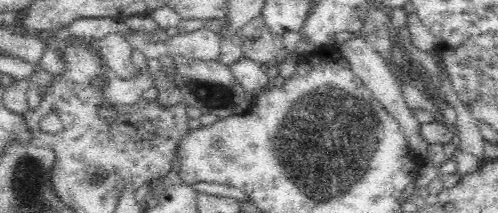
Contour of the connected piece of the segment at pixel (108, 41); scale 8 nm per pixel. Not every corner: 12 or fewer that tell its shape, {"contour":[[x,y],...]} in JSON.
{"contour":[[122,33],[95,43],[99,61],[121,79],[136,78],[144,69],[129,57]]}

